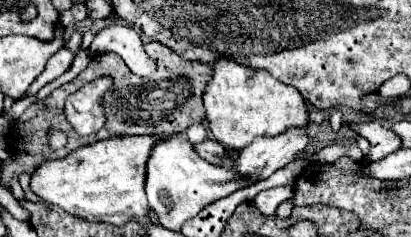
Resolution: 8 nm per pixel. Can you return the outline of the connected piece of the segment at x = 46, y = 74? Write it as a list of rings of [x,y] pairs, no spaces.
[[[58,50],[58,52],[48,60],[44,72],[42,72],[34,82],[32,82],[32,86],[28,88],[26,94],[36,94],[38,90],[42,89],[44,84],[48,84],[48,82],[60,78],[60,76],[62,76],[70,66],[72,66],[76,54],[78,54],[78,52],[72,52],[72,50]]]

